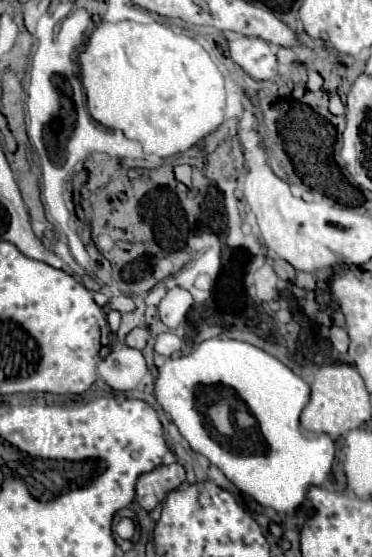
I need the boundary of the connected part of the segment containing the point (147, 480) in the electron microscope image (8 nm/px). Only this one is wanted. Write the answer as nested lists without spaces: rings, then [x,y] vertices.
[[[180,463],[160,465],[144,473],[136,483],[136,501],[142,509],[152,511],[158,503],[166,499],[170,491],[180,487],[186,479],[186,471]]]

